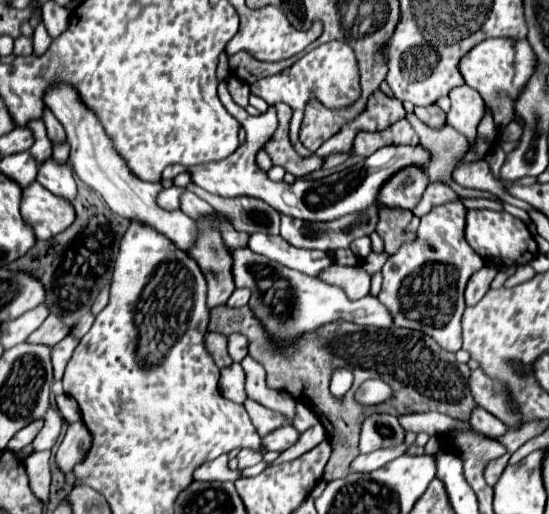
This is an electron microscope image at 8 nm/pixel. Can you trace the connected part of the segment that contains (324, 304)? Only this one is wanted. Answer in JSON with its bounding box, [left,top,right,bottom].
[231,247,393,357]

